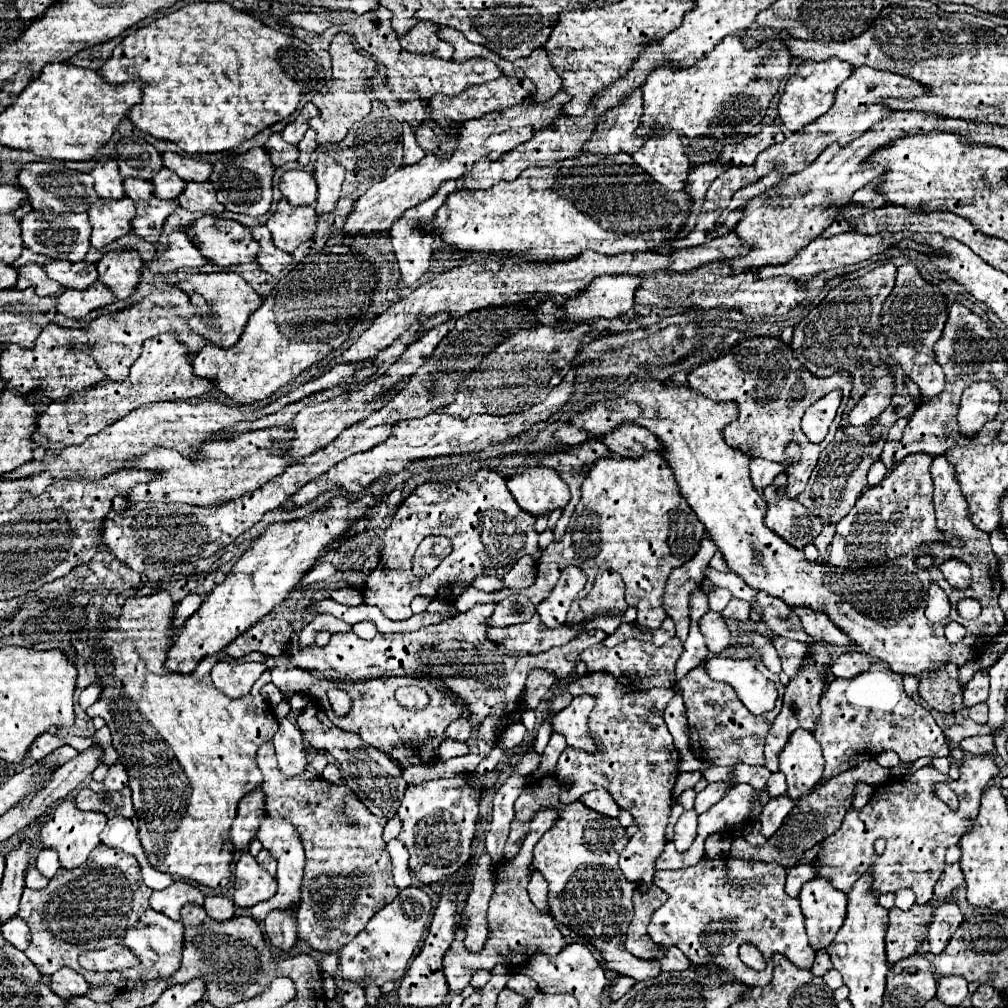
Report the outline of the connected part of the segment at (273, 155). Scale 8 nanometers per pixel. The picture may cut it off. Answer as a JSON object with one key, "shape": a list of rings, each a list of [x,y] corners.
{"shape":[[[272,133],[272,135],[270,135],[266,151],[268,151],[270,161],[272,161],[274,167],[280,167],[280,165],[284,165],[286,161],[296,161],[296,159],[298,159],[298,149],[296,149],[294,145],[286,143],[280,133]]]}

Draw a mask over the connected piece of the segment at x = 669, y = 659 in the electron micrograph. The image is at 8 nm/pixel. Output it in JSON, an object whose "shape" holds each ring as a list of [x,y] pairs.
{"shape":[[[672,637],[666,645],[656,647],[652,643],[640,643],[640,641],[624,641],[612,649],[596,645],[590,647],[586,651],[582,651],[580,659],[588,665],[588,671],[608,671],[610,675],[616,677],[618,683],[638,689],[638,691],[646,691],[652,687],[674,687],[676,683],[676,659],[680,659],[682,655],[682,641],[678,637]]]}

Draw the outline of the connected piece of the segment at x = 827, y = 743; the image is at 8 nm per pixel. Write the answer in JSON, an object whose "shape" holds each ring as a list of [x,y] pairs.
{"shape":[[[872,667],[870,671],[860,673],[852,679],[834,679],[828,685],[828,691],[822,693],[820,719],[816,719],[816,731],[812,733],[824,751],[824,759],[826,759],[824,781],[864,763],[864,759],[874,759],[880,751],[888,751],[888,749],[896,751],[902,763],[912,763],[920,757],[948,757],[950,755],[948,741],[942,729],[936,725],[934,717],[930,715],[930,711],[906,695],[902,675],[884,667],[878,667],[878,669]]]}

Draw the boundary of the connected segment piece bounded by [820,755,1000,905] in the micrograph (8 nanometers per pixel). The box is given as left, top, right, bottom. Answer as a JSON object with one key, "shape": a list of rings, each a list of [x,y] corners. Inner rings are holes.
{"shape":[[[992,755],[966,757],[960,765],[960,777],[954,781],[948,775],[938,773],[934,767],[922,767],[912,775],[890,779],[876,787],[872,799],[862,809],[848,809],[842,827],[824,839],[820,851],[822,869],[820,875],[830,879],[832,885],[844,893],[850,891],[852,883],[872,867],[874,891],[888,893],[898,889],[912,889],[916,893],[916,903],[924,905],[932,899],[934,885],[944,871],[944,853],[948,847],[956,845],[962,833],[972,825],[978,815],[980,795],[990,785],[992,777],[998,775],[998,765]],[[938,783],[946,783],[958,795],[960,807],[952,811],[934,793]],[[886,839],[886,849],[882,855],[874,853],[874,841]]]}

